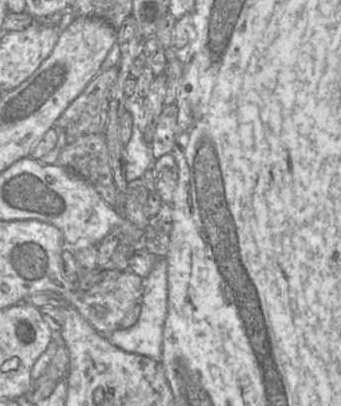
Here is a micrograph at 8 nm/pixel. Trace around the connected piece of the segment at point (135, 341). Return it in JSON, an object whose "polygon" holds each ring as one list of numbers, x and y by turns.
{"polygon":[[158,258,148,276,144,279,144,291,140,300,141,313,137,322,128,328,119,328,105,335,120,349,160,360,162,354,163,330,168,312,168,275,167,261]]}

